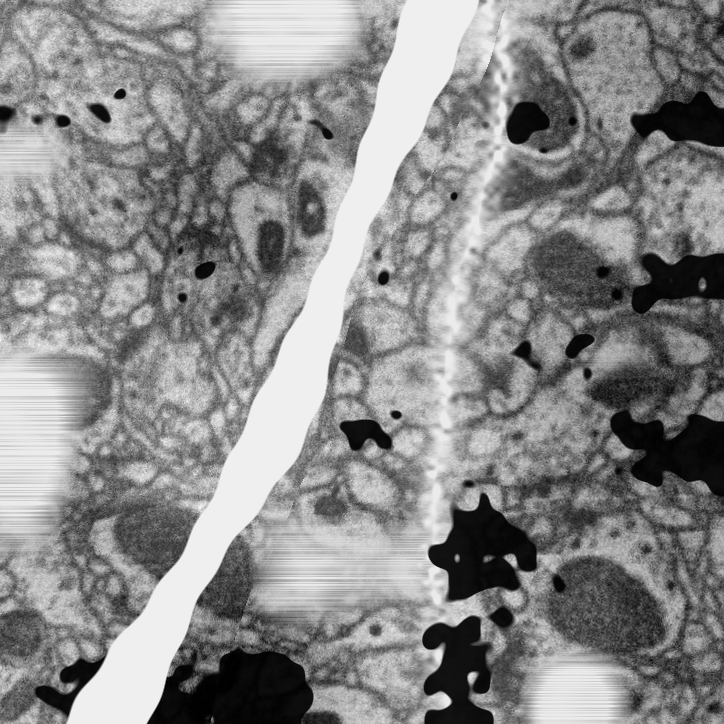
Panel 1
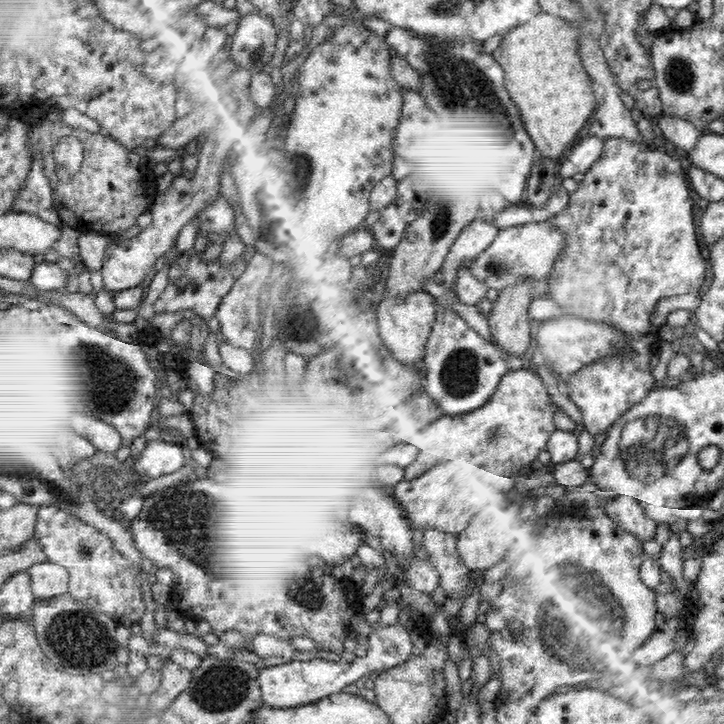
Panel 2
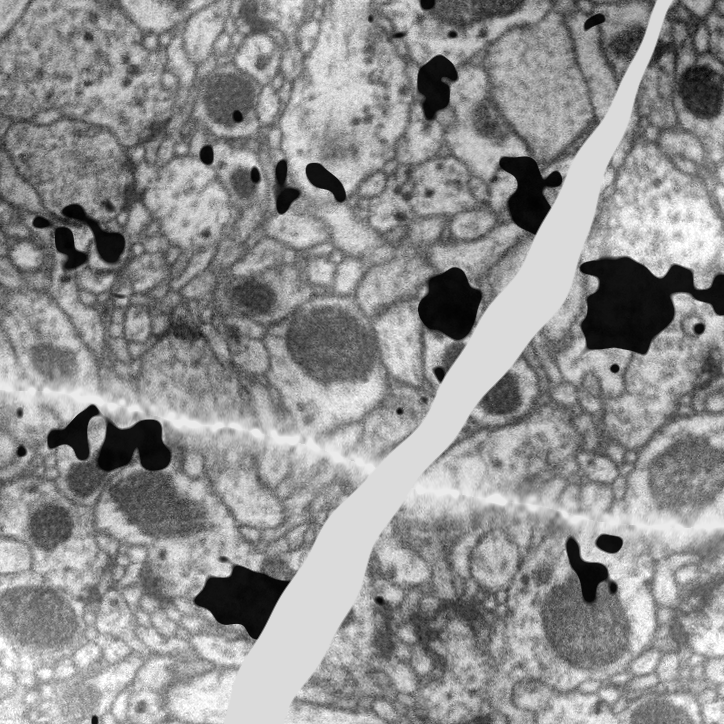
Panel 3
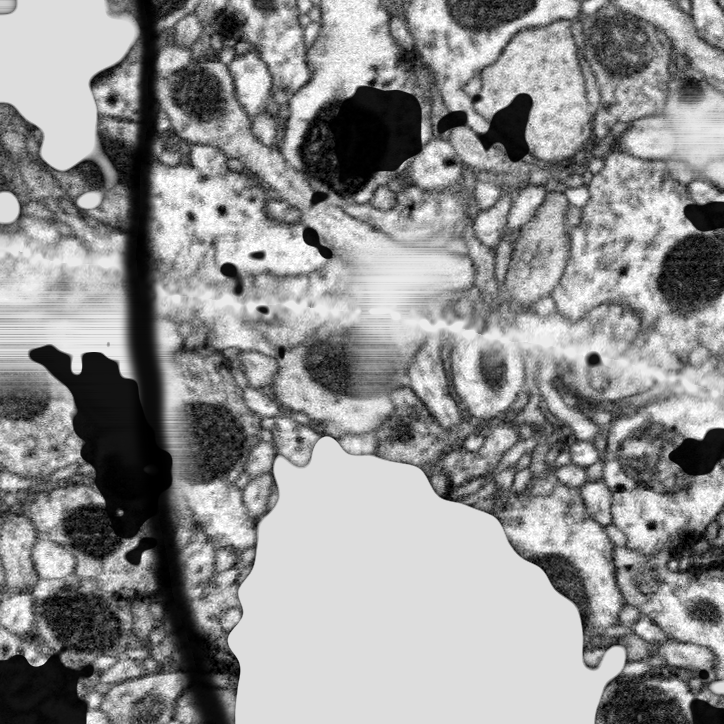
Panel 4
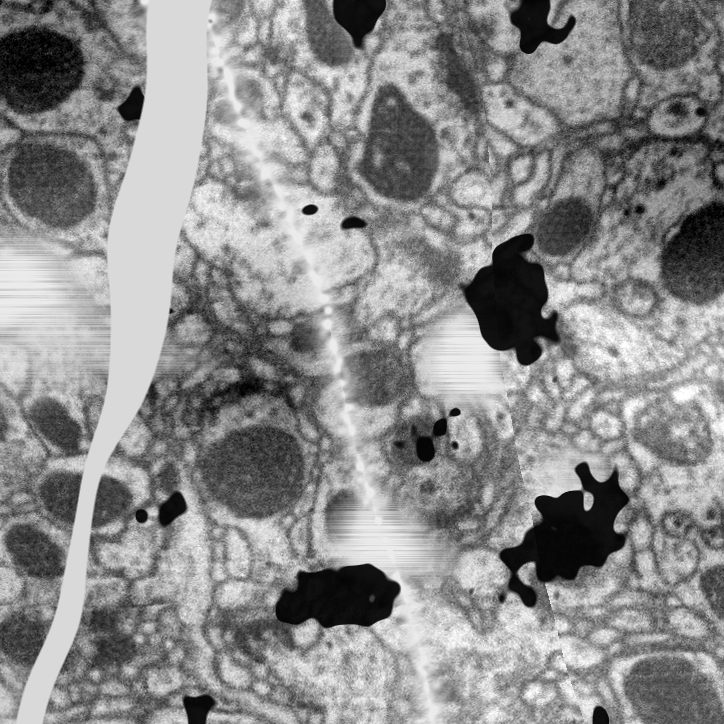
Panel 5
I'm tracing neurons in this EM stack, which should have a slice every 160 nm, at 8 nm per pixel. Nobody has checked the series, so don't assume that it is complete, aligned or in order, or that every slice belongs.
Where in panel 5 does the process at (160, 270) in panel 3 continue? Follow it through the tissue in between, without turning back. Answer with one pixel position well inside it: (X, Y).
(193, 329)

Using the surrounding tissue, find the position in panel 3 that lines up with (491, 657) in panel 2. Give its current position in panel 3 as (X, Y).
(510, 667)

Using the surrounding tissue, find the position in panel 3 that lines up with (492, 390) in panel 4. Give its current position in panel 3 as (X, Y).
(505, 398)

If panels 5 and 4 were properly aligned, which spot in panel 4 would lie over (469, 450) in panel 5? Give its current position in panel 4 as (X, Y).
(452, 440)

